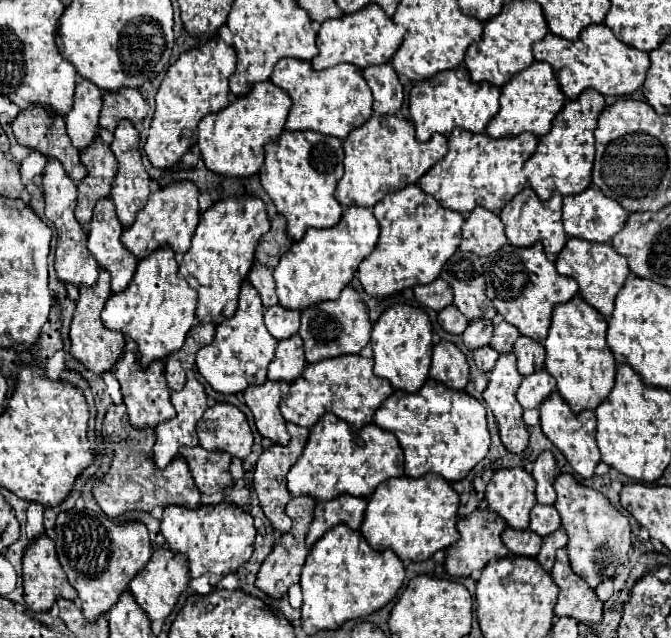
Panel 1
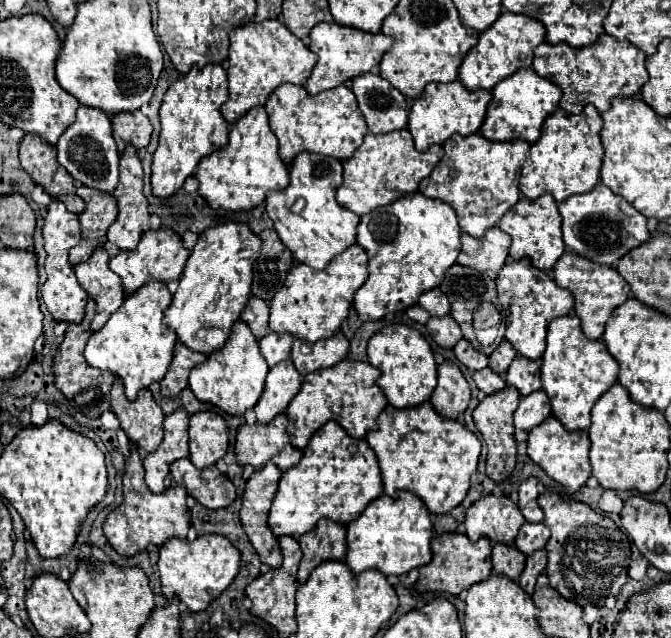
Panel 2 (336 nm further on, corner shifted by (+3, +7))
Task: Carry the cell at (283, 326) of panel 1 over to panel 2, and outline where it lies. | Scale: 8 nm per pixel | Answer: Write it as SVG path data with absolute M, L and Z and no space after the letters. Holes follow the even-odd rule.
M269 330L267 336L263 336L263 340L259 340L261 354L265 356L265 360L267 360L269 366L275 366L277 362L289 358L291 344L293 344L293 336L271 332L271 330Z

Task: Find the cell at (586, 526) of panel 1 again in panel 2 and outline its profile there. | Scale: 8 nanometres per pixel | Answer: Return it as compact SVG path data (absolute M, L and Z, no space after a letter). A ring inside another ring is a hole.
M543 492L539 506L545 512L545 524L551 528L547 542L547 576L551 586L579 606L603 606L607 596L617 596L627 582L631 562L631 544L627 534L605 514L573 498L563 498L557 492Z

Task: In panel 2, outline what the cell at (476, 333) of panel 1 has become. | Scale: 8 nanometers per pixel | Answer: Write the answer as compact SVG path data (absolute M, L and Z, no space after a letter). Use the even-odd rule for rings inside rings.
M463 338L455 344L453 352L455 352L457 360L461 364L465 364L469 370L481 370L489 364L489 356L483 354L481 350L477 350L469 340L463 340Z

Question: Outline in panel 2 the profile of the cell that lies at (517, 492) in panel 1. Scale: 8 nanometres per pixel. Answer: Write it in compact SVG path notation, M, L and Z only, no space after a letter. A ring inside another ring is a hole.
M487 494L467 510L465 534L471 536L473 542L487 536L493 542L509 544L515 540L523 522L523 514L509 496Z

